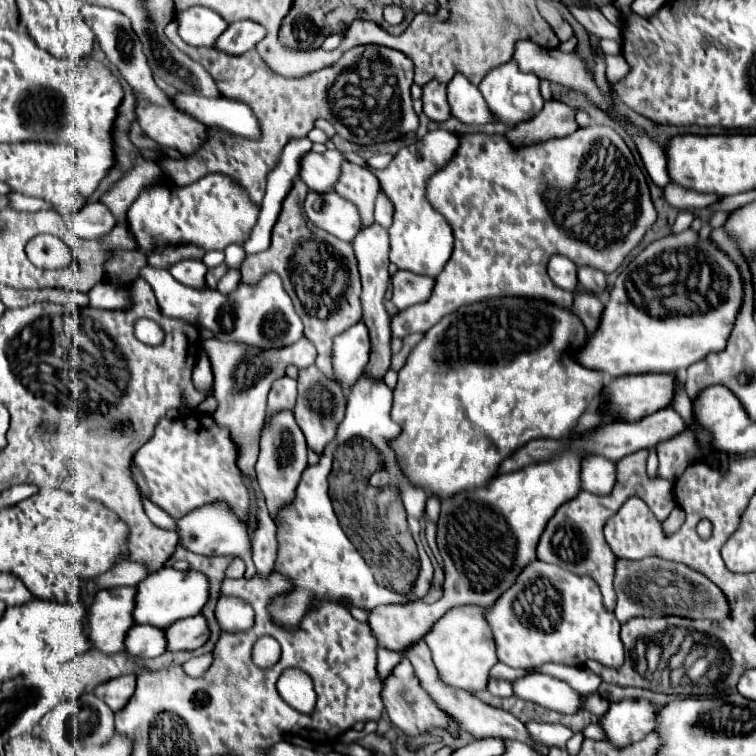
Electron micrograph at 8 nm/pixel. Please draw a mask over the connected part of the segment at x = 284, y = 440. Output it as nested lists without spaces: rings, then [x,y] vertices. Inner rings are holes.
[[[277,411],[277,415],[271,415],[267,419],[267,423],[261,431],[261,453],[259,453],[259,461],[257,461],[259,485],[267,497],[267,507],[269,507],[271,517],[275,517],[275,513],[281,505],[285,505],[293,499],[295,487],[297,487],[305,467],[307,467],[305,435],[299,429],[291,411]]]

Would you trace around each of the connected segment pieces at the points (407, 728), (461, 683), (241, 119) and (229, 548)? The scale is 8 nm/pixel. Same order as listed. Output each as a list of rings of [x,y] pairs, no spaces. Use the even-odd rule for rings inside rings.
[[[405,657],[385,677],[381,699],[383,699],[383,705],[385,705],[387,713],[389,713],[391,723],[397,729],[401,729],[403,733],[419,735],[419,733],[423,733],[423,731],[427,731],[431,727],[447,727],[451,731],[455,729],[455,721],[447,713],[441,713],[441,709],[433,703],[433,699],[429,699],[429,693],[419,685],[419,679],[413,675],[413,667],[411,667],[411,663]]]
[[[475,605],[453,607],[423,637],[431,649],[441,681],[449,683],[449,687],[457,687],[469,693],[483,691],[489,681],[489,669],[499,661],[495,655],[495,639],[483,613],[485,609]]]
[[[177,95],[173,97],[173,103],[209,127],[221,127],[231,135],[241,135],[245,139],[261,137],[257,117],[243,101],[227,97],[205,99],[199,95]]]
[[[207,503],[205,507],[197,507],[189,511],[185,517],[177,521],[179,525],[179,539],[185,549],[205,556],[231,556],[243,559],[246,565],[245,578],[250,579],[253,571],[253,561],[249,559],[251,555],[251,539],[249,539],[249,529],[243,519],[237,517],[235,511],[227,503]]]

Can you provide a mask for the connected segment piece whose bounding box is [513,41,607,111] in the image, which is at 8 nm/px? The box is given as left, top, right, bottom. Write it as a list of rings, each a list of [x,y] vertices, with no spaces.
[[[517,43],[517,51],[513,53],[519,69],[523,73],[533,73],[541,79],[561,83],[565,87],[573,87],[581,91],[597,103],[603,111],[607,111],[607,103],[601,97],[599,87],[595,85],[593,75],[587,71],[585,63],[575,53],[561,53],[557,49],[543,49],[537,43]]]

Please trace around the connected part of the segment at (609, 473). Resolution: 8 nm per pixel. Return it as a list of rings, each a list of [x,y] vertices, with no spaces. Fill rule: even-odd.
[[[591,455],[581,461],[579,479],[581,489],[595,495],[607,495],[615,485],[615,463],[605,457]]]

